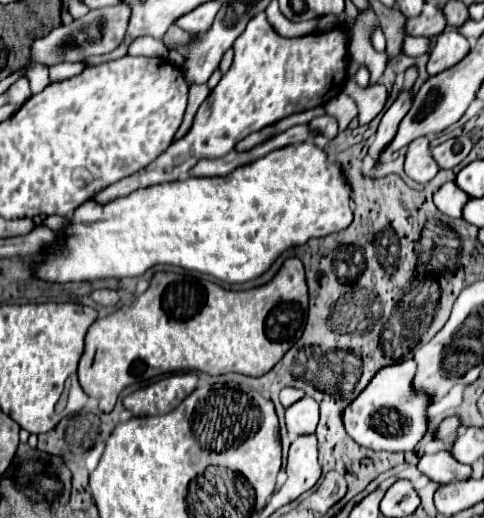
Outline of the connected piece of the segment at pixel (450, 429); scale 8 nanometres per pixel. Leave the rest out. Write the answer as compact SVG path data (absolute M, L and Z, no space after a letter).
M451 416L451 418L445 418L439 426L437 426L437 432L435 432L435 438L441 440L445 444L445 448L449 450L451 444L455 442L455 436L459 434L459 430L463 428L461 424L461 418L459 416Z

